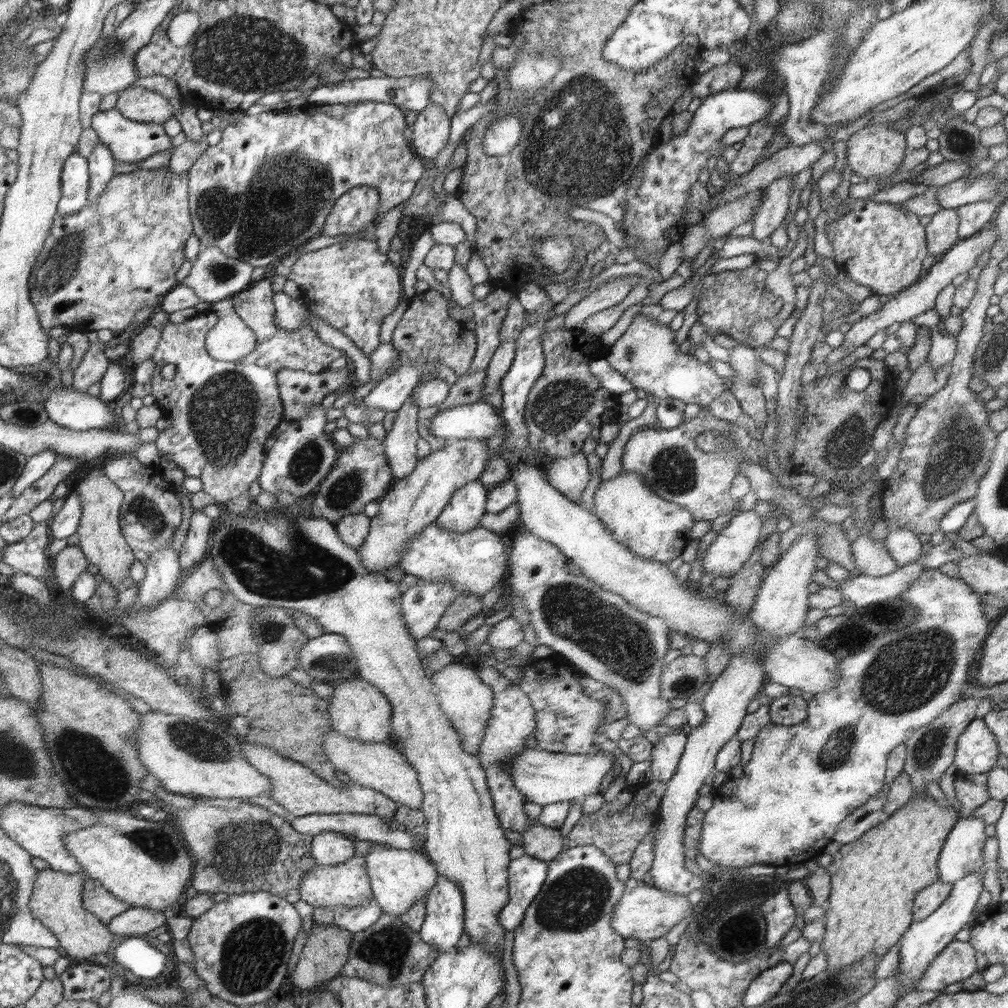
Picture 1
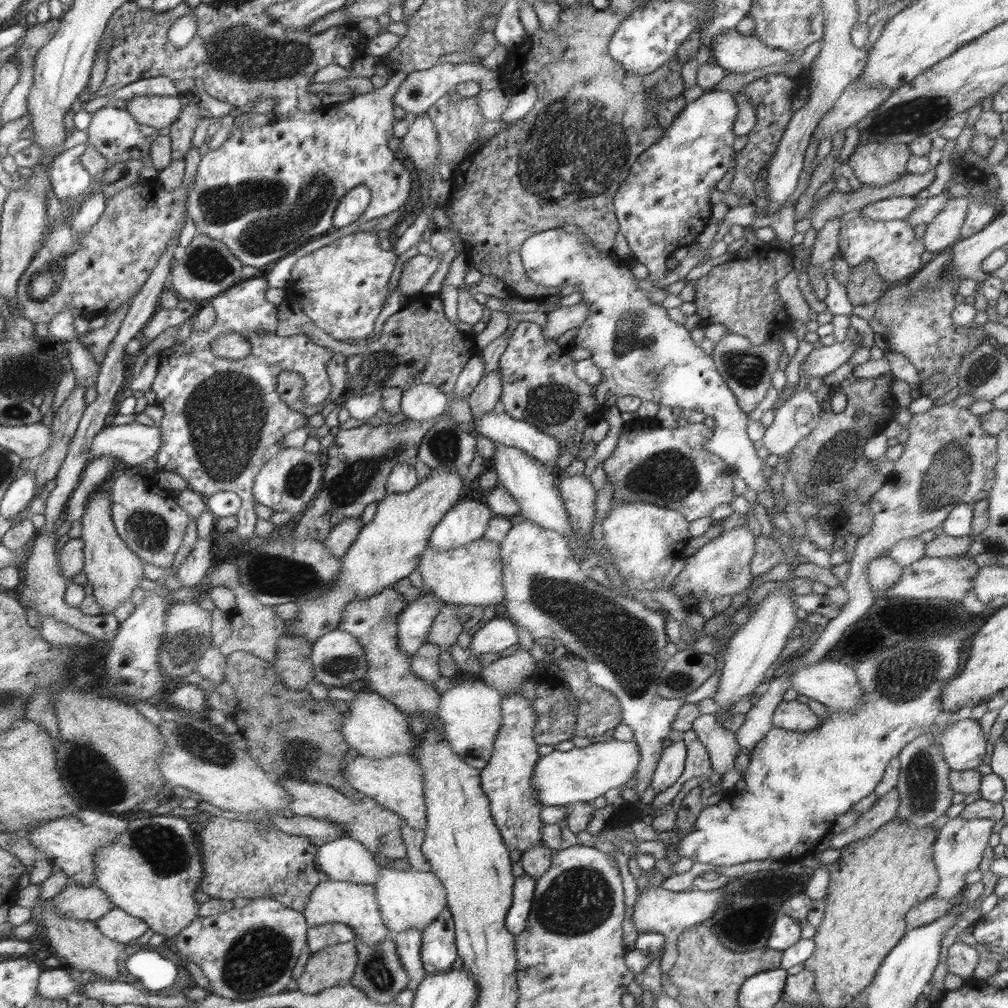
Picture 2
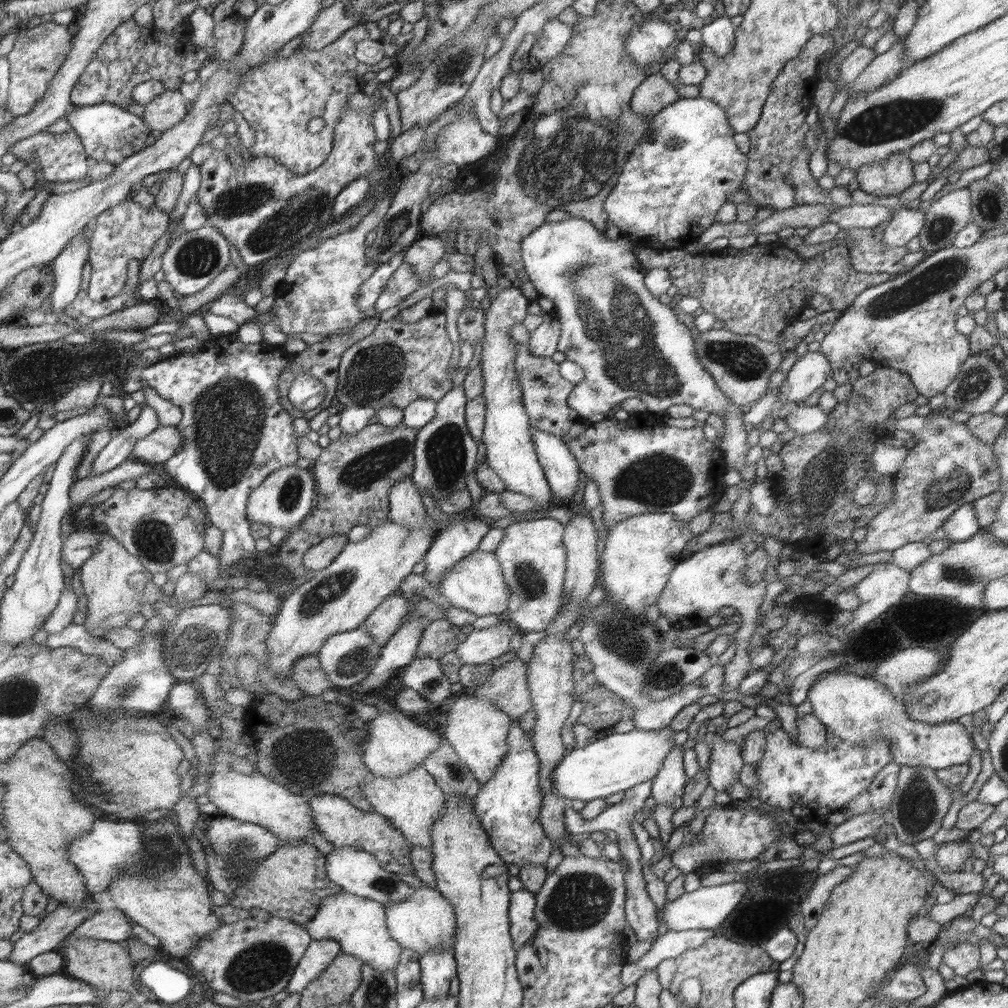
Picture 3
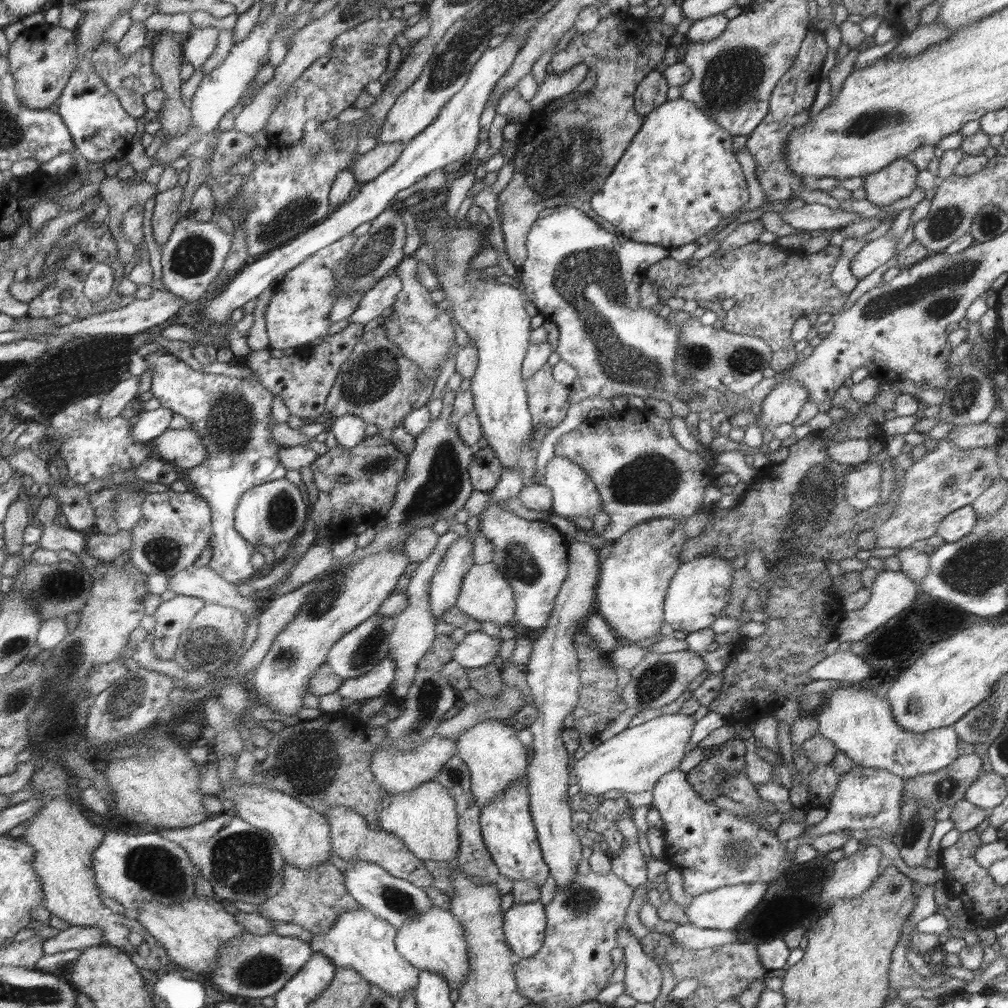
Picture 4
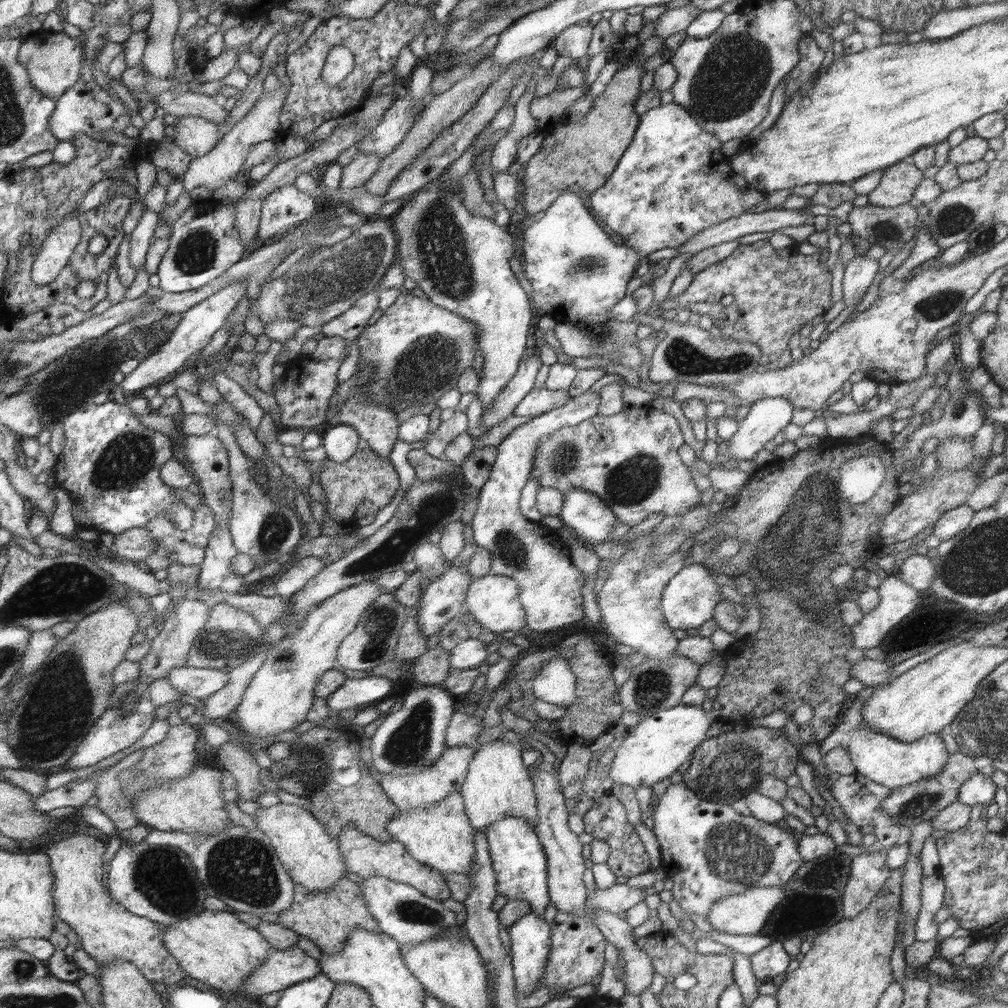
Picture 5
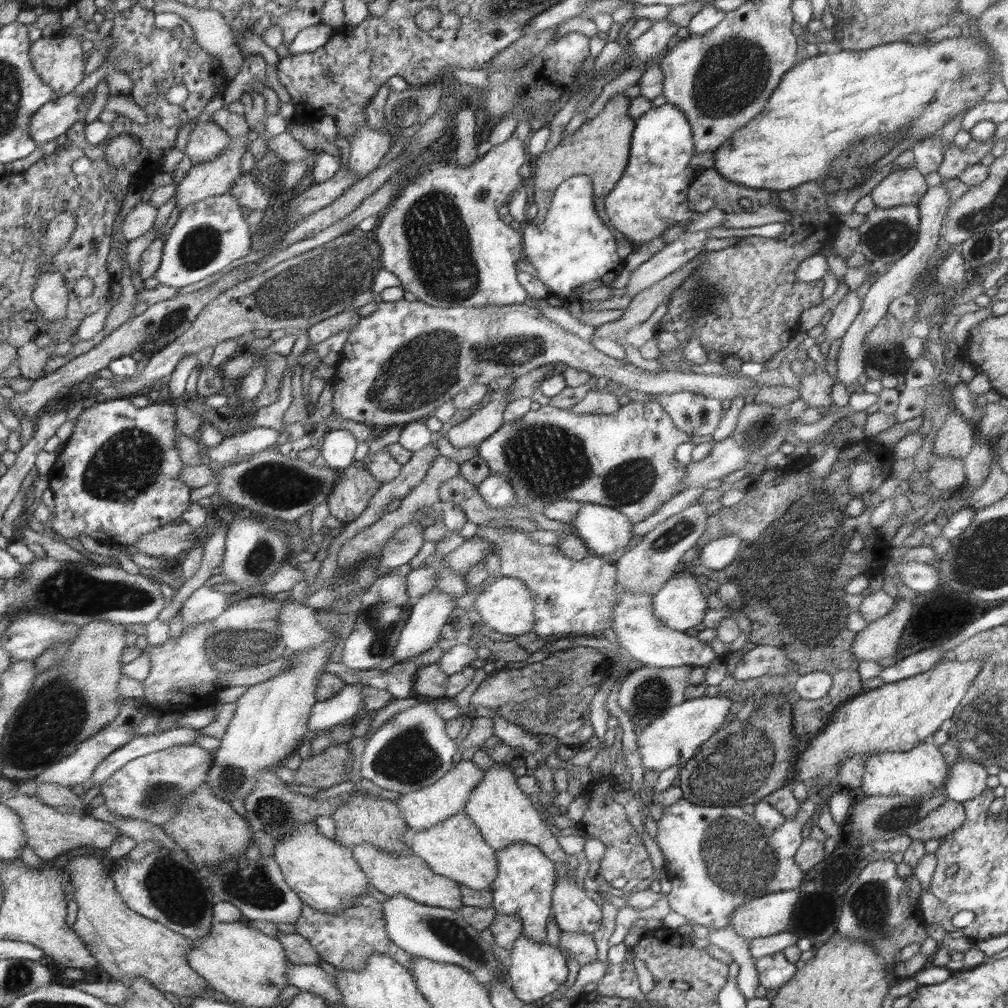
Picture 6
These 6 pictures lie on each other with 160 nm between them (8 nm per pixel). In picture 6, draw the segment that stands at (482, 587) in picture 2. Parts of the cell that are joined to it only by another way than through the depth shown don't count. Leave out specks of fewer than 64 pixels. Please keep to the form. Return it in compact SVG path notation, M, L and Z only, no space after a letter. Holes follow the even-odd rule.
M502 577L488 584L478 595L472 608L480 615L480 624L490 626L500 634L515 636L529 633L535 627L535 598L533 592L517 578Z

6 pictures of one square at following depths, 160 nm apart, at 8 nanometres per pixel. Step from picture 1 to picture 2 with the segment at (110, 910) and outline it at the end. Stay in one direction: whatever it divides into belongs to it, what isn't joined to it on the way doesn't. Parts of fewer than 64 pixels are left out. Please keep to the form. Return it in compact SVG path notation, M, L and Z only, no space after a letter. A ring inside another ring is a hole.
M70 882L54 900L57 912L78 921L97 922L114 908L108 896L96 885L82 888Z

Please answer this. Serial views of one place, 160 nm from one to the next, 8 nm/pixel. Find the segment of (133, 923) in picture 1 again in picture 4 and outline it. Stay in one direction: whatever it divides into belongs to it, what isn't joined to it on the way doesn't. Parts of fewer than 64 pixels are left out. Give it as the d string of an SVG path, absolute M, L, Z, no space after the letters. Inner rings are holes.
M70 926L67 930L60 931L54 938L46 939L42 944L42 951L44 955L50 955L67 950L82 950L98 945L102 936L104 933L98 927Z

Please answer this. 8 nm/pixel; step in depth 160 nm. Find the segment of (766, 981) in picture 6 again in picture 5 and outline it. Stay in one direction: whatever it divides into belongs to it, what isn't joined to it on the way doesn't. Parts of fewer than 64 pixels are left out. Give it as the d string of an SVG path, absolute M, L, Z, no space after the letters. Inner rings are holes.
M775 941L770 947L749 956L753 973L761 982L772 981L778 974L788 972L792 957L782 947L782 941Z

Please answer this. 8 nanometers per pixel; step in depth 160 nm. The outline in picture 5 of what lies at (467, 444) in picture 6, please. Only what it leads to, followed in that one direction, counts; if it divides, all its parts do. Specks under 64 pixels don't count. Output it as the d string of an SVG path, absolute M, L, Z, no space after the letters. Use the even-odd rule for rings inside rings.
M538 352L521 359L514 378L502 388L494 404L488 410L484 410L484 416L482 416L484 427L490 429L513 415L518 404L535 388L538 369L542 365Z

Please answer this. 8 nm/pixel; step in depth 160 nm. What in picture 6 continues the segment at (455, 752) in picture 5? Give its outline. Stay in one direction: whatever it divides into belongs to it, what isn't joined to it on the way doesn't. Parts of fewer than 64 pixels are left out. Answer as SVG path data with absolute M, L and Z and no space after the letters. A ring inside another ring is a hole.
M472 759L461 760L455 762L453 767L438 782L414 792L400 794L396 803L403 810L405 821L408 823L409 828L416 832L422 832L464 810L470 793L480 784L484 775L485 772Z

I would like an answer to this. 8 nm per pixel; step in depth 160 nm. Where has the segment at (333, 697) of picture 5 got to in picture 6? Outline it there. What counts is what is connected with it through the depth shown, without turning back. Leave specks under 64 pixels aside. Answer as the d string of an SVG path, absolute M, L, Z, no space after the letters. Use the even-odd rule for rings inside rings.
M359 683L347 684L338 694L325 701L317 701L308 722L308 738L315 737L318 730L333 729L350 720L360 708L364 709Z

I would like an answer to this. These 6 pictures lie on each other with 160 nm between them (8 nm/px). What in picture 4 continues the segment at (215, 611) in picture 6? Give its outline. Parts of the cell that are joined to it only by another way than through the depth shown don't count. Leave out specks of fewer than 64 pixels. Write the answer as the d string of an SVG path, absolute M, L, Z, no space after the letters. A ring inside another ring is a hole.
M160 349L146 356L137 353L131 356L127 370L131 375L140 377L146 370L152 370L151 391L154 398L158 398L161 407L184 416L192 424L190 429L202 438L208 452L206 461L198 467L181 471L182 479L189 488L206 499L212 508L213 537L209 542L212 557L207 565L232 584L246 583L256 572L250 564L255 548L238 533L237 506L242 494L253 486L280 480L288 472L278 457L278 450L282 447L272 440L272 393L261 386L260 378L254 372L250 372L253 377L249 381L204 374Z

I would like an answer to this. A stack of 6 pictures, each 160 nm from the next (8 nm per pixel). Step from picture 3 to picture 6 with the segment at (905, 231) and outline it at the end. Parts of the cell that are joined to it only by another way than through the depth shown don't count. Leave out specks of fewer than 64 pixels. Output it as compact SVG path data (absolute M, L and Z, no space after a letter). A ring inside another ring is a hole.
M856 290L848 291L846 297L831 312L832 317L826 324L824 331L826 342L832 342L844 336L848 327L854 322L860 312L861 302L862 299L858 297Z

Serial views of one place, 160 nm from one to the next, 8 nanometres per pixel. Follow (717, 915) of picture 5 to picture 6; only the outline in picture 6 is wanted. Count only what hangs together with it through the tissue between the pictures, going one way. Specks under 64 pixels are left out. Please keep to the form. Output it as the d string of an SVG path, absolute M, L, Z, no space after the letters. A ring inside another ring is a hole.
M798 889L766 894L738 907L728 926L750 941L781 934L790 926L794 907L800 899Z

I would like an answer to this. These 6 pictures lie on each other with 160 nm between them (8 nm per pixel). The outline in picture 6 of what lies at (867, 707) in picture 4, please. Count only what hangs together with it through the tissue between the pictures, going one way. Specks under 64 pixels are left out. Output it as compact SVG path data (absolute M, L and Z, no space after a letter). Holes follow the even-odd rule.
M933 735L925 738L912 750L902 752L878 752L865 755L865 773L858 790L864 796L892 796L900 794L906 798L922 798L943 788L946 781L945 756L940 752Z

